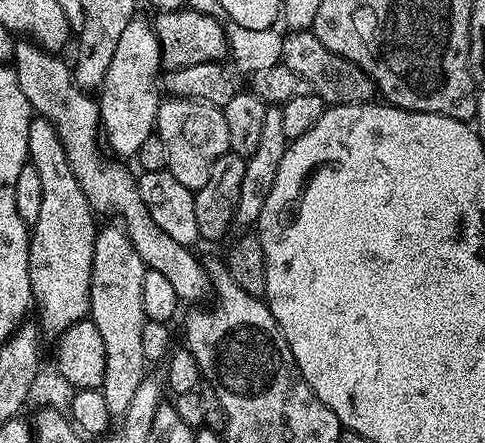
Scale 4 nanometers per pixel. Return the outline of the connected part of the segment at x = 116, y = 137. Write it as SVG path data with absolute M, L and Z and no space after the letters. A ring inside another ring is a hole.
M141 18L127 22L127 30L123 30L123 34L119 38L119 46L115 46L115 54L111 57L111 66L107 66L107 78L103 78L97 100L97 105L101 111L103 140L108 151L114 152L114 154L112 153L114 157L136 157L139 146L143 146L143 142L148 136L154 135L157 126L157 111L162 101L162 97L157 96L157 88L159 92L158 77L162 75L162 72L161 47L159 46L159 38L153 33L152 23L148 19L141 20Z

